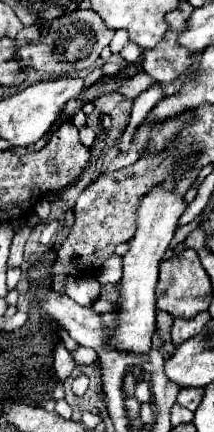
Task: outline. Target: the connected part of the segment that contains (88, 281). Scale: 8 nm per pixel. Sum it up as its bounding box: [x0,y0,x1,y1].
[66,278,102,306]

